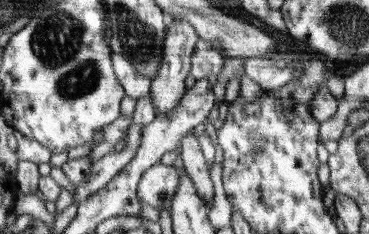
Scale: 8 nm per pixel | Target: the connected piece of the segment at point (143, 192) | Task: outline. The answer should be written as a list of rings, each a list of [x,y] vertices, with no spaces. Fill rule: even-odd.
[[[159,162],[143,173],[136,196],[139,202],[145,201],[154,208],[160,203],[163,209],[170,212],[177,184],[179,184],[179,171],[173,165],[163,165]]]

